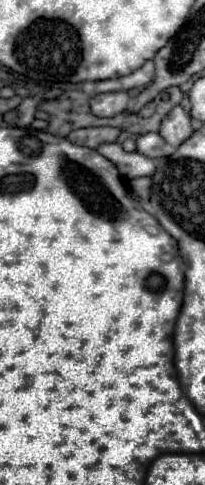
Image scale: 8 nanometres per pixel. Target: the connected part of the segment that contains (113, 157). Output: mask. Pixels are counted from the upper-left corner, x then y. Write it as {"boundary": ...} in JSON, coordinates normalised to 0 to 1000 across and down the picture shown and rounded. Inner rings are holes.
{"boundary":[[[493,295],[473,303],[473,311],[532,328],[580,361],[620,373],[659,369],[659,365],[698,365],[698,361],[737,361],[756,353],[756,332],[746,328],[707,328],[688,315],[620,315],[590,307],[580,295]]]}

